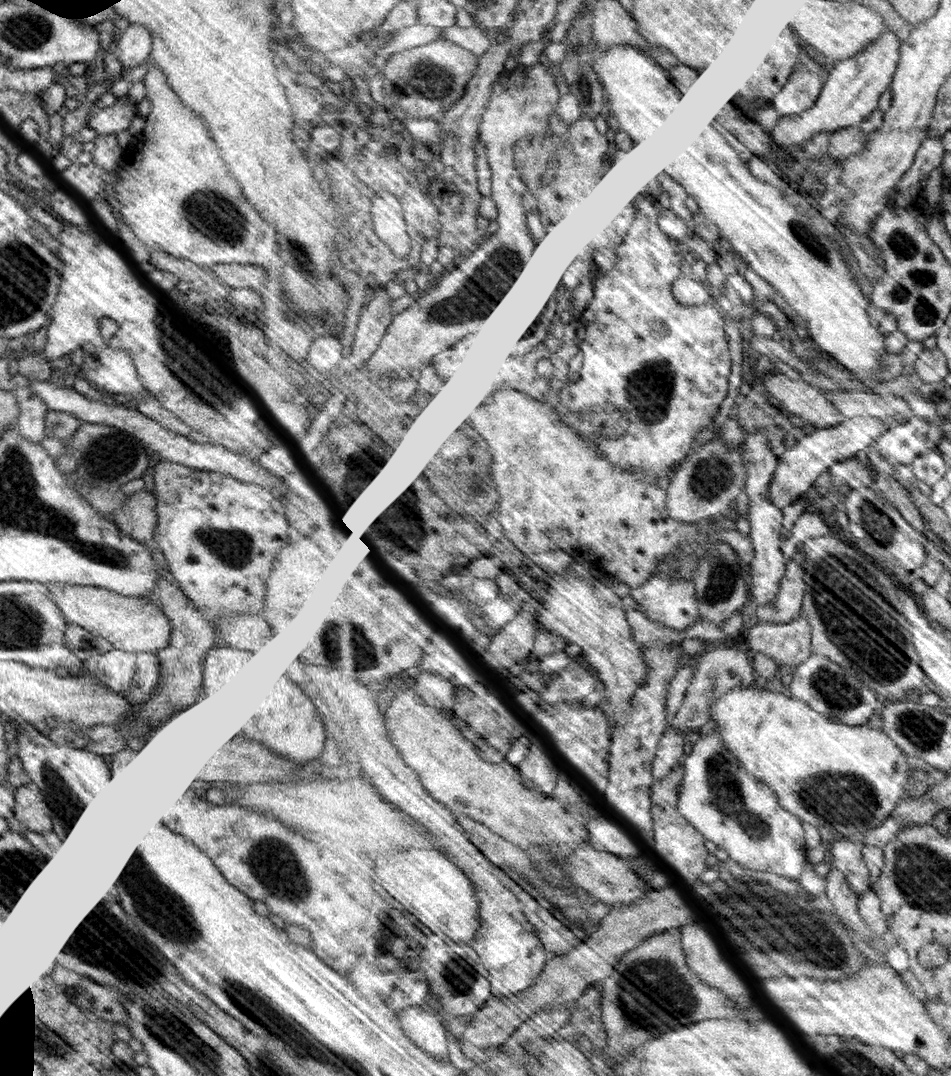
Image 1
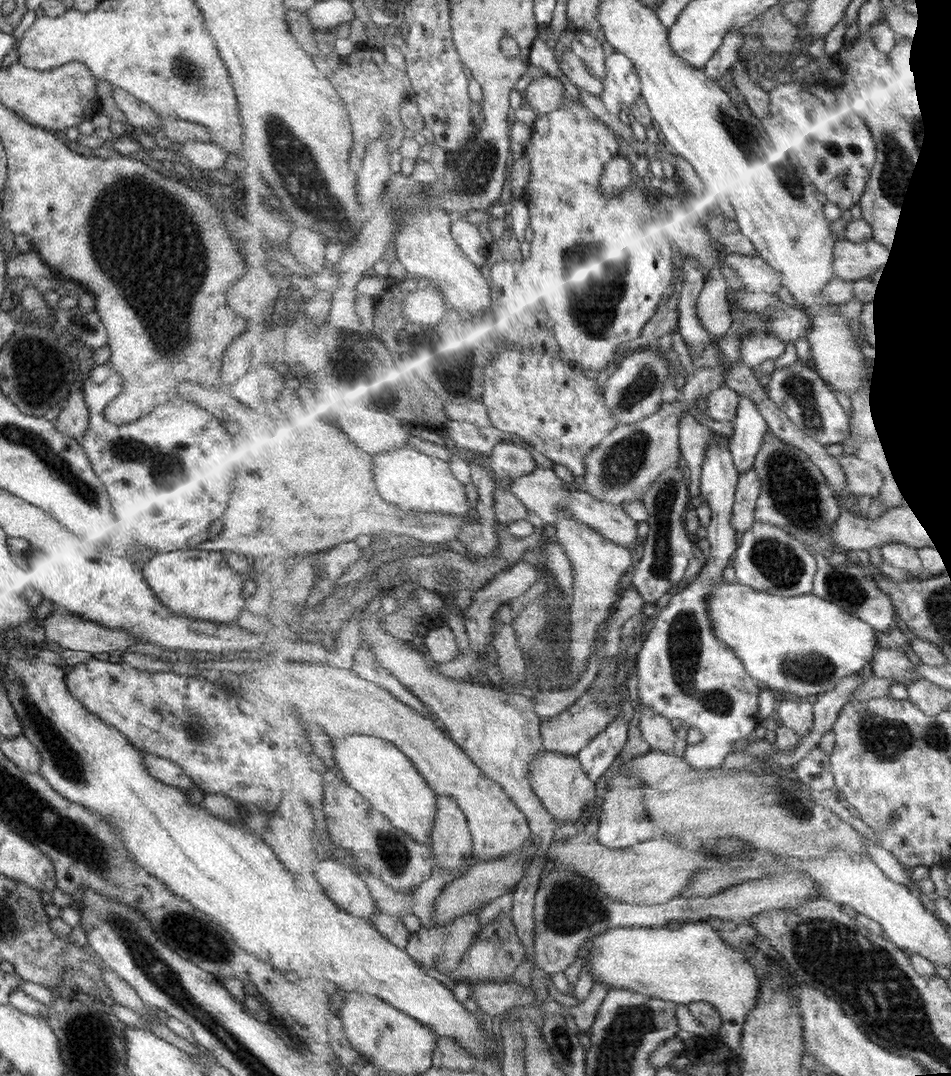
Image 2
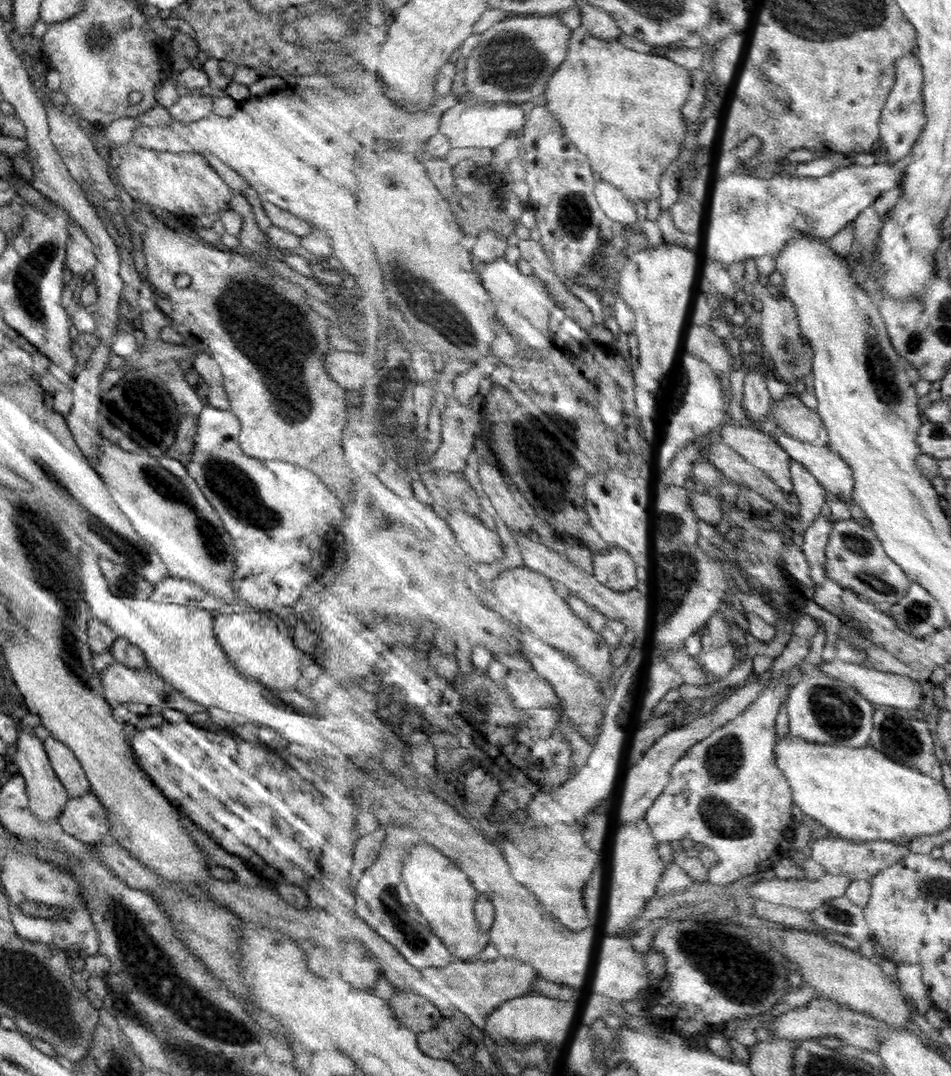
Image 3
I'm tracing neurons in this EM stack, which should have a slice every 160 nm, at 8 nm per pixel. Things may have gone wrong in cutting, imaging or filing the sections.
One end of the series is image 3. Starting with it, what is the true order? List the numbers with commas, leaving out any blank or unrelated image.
3, 2, 1

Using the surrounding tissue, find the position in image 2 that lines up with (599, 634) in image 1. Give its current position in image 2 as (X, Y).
(562, 512)

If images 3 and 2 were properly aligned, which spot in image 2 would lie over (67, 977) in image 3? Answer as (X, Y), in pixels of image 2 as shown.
(45, 914)

